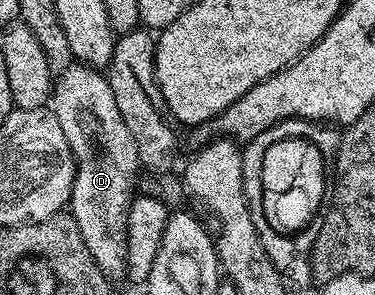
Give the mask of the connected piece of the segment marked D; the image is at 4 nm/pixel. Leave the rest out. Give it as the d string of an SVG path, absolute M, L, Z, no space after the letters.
M72 63L63 73L58 74L53 85L53 112L57 123L61 123L61 131L65 131L65 139L71 148L71 154L75 156L75 178L71 187L71 200L69 202L69 212L71 217L81 227L81 239L85 239L85 247L89 247L89 255L97 263L97 267L108 279L123 277L127 271L127 212L131 210L131 202L137 193L137 178L141 173L139 156L137 155L137 143L133 143L133 135L129 135L129 127L121 119L121 111L117 111L117 99L113 99L113 87L108 83L106 76L98 69L92 69L90 65Z

